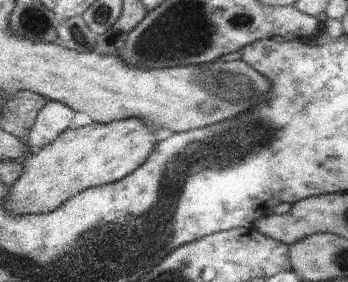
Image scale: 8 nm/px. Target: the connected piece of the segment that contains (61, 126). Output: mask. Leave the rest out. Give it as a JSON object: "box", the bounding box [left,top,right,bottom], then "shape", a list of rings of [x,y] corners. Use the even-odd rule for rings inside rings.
{"box":[25,101,93,150],"shape":[[[47,101],[41,108],[41,112],[34,117],[33,128],[29,129],[29,134],[25,141],[35,150],[41,150],[55,142],[57,136],[69,129],[85,126],[93,120],[86,114],[78,113],[65,104]]]}

